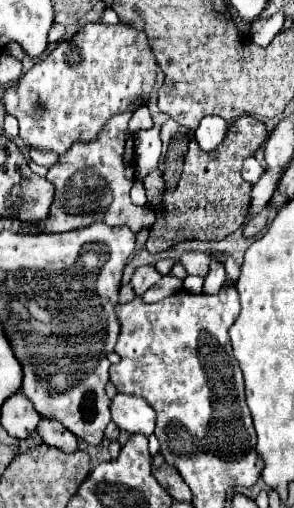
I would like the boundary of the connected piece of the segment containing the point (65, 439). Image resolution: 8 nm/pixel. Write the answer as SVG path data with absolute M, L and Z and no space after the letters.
M41 418L39 424L37 424L37 434L41 436L41 440L45 444L55 446L55 448L59 448L63 452L75 452L77 450L77 438L73 436L73 432L69 432L57 420Z

